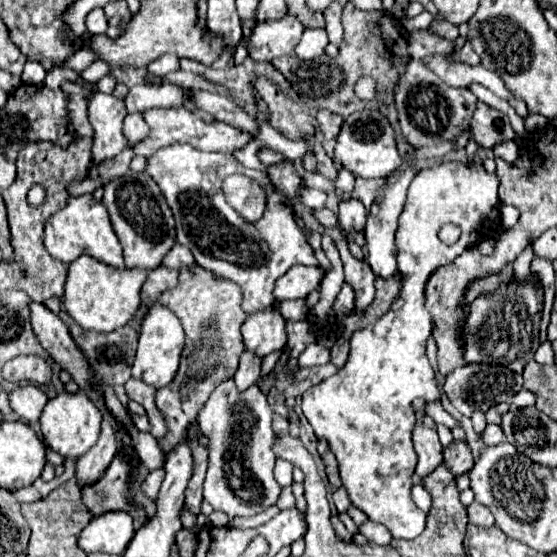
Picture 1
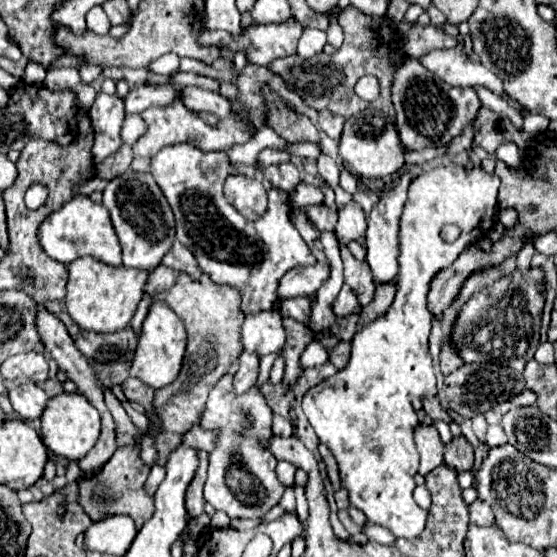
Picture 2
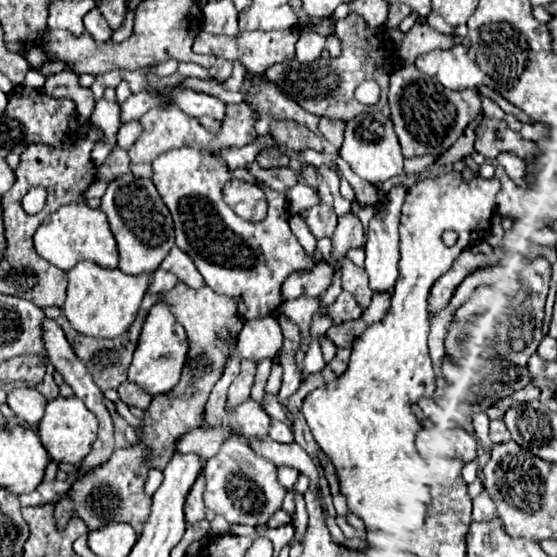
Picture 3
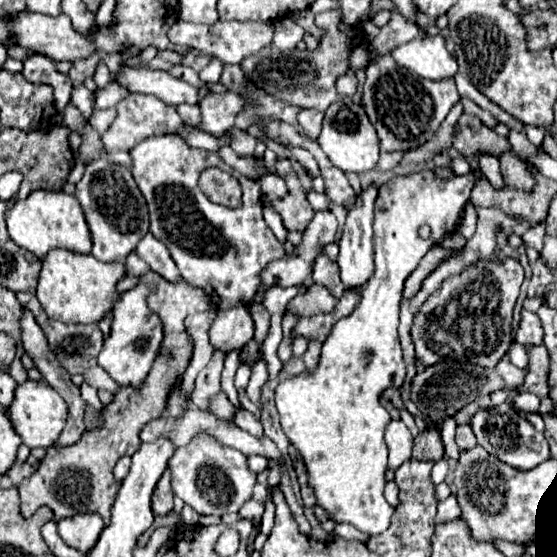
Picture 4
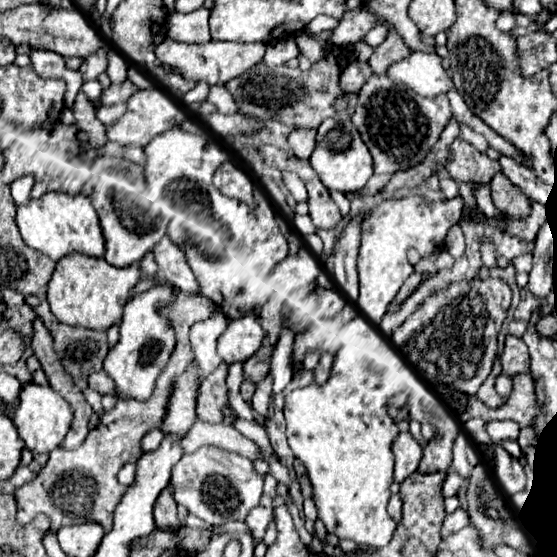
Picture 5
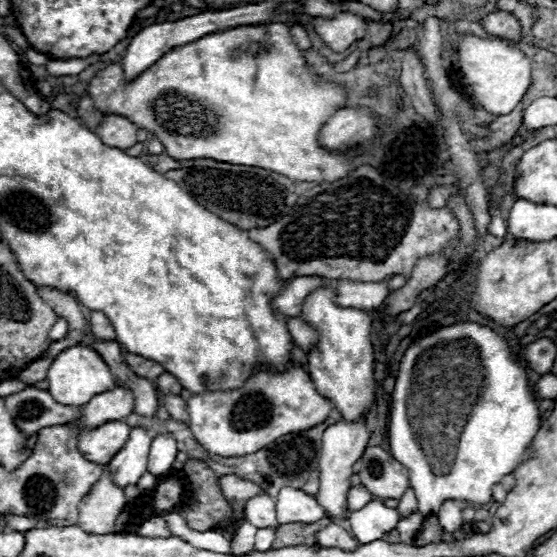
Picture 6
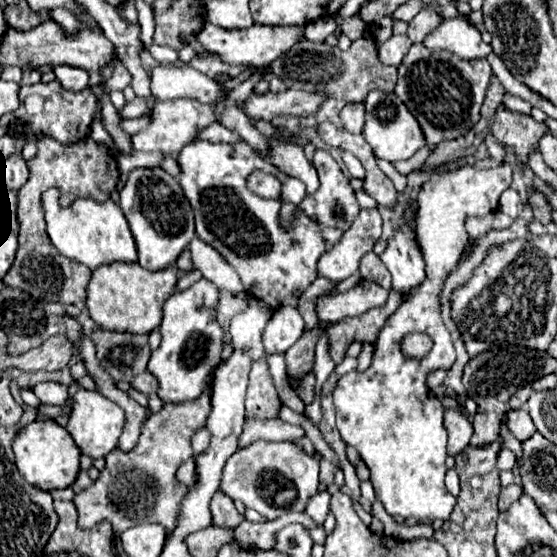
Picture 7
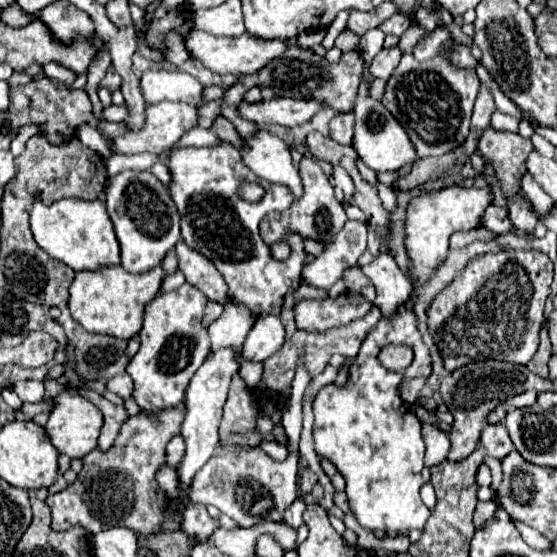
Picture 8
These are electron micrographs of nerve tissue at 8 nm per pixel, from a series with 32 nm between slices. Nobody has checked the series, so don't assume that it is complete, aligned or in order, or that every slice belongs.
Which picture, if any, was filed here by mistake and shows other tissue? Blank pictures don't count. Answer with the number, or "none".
6

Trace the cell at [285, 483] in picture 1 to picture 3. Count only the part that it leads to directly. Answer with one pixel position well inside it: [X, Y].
[287, 476]

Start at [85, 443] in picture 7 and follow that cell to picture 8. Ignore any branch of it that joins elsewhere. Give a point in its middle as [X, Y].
[75, 426]

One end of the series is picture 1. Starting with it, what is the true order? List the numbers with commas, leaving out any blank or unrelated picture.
1, 2, 3, 4, 5, 7, 8

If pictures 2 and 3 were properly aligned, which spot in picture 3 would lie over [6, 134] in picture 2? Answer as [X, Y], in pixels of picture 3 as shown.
[4, 139]

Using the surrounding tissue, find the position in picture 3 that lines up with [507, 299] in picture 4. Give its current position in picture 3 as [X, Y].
[538, 294]

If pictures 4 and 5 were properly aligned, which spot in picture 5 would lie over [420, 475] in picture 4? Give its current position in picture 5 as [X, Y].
[426, 489]

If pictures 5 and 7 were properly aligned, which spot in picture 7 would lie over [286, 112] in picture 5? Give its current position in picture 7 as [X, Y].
[332, 88]

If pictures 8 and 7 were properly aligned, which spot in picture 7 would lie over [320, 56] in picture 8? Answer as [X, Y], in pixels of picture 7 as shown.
[330, 47]

